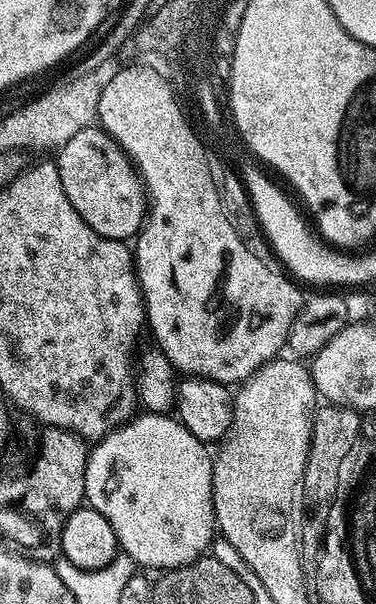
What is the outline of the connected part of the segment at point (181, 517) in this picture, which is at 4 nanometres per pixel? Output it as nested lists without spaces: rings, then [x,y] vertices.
[[[139,413],[90,448],[85,469],[86,502],[113,525],[122,554],[133,557],[140,568],[184,567],[200,558],[217,535],[212,462],[212,452],[178,418],[170,414]]]

